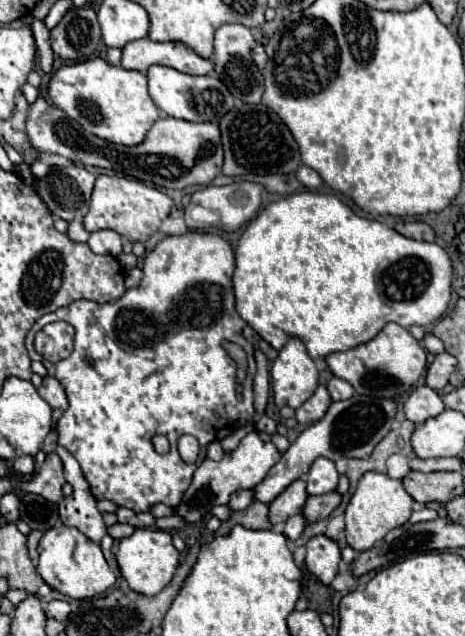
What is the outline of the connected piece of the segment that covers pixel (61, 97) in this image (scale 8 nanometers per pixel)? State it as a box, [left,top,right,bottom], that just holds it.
[50,58,160,146]

